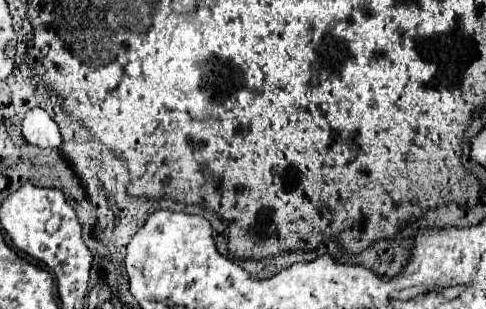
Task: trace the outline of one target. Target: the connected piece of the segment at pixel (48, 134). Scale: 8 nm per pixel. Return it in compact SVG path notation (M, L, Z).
M32 109L24 121L22 121L22 137L42 149L56 149L62 147L62 137L58 131L58 125L50 119L50 115L44 109Z

